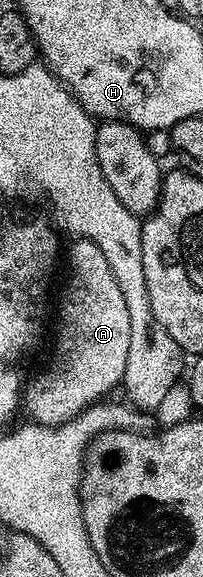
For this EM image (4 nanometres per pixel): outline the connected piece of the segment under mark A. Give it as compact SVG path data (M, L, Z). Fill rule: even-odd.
M74 238L69 241L70 249L65 249L64 264L70 267L70 277L66 280L66 289L62 292L62 301L58 304L58 333L54 336L54 353L50 356L50 365L47 366L43 372L35 374L31 380L27 379L24 384L24 391L20 396L20 404L26 412L38 424L47 424L48 427L54 428L57 426L64 426L69 420L75 420L86 408L92 407L99 403L103 398L109 394L113 388L117 389L124 378L124 366L128 366L128 341L132 334L132 321L128 318L128 302L124 302L124 294L120 290L120 282L116 282L116 274L112 274L112 266L108 266L108 258L104 258L104 253L100 250L100 246L96 246L96 242L91 240L83 240L81 238Z

